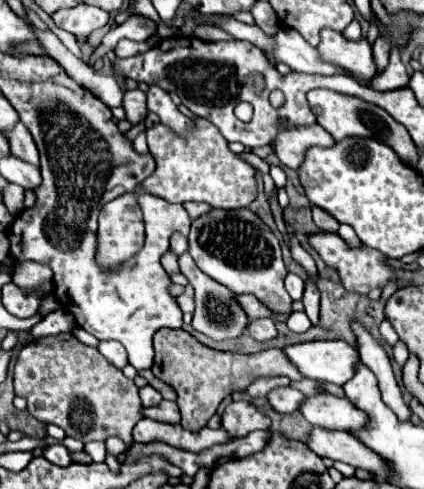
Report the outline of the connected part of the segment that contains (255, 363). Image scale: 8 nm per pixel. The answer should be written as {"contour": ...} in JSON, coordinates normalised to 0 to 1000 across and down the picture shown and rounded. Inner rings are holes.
{"contour":[[[375,673],[361,689],[361,710],[366,710],[366,738],[356,759],[366,771],[375,771],[417,800],[427,873],[455,885],[488,869],[488,861],[507,849],[517,824],[535,808],[554,800],[578,800],[597,779],[616,771],[677,767],[686,779],[715,775],[705,771],[705,759],[677,738],[677,730],[667,730],[663,714],[630,714],[597,726],[512,718],[469,701],[450,681],[432,673]]]}

